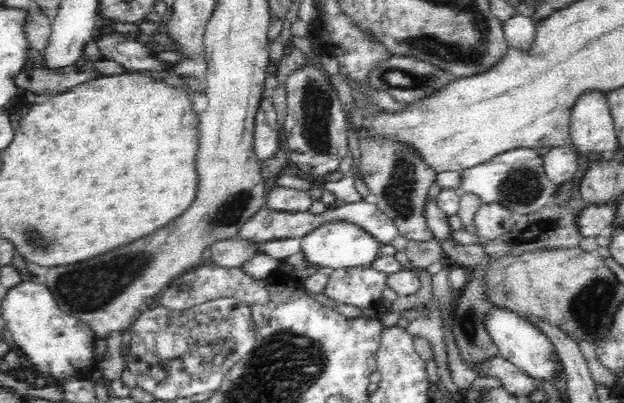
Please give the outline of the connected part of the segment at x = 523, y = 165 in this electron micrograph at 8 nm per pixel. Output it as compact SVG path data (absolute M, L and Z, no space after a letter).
M514 148L498 154L489 162L461 171L461 193L476 194L482 204L498 202L515 214L535 214L541 208L555 204L554 192L558 187L553 185L544 170L544 156L538 150Z

